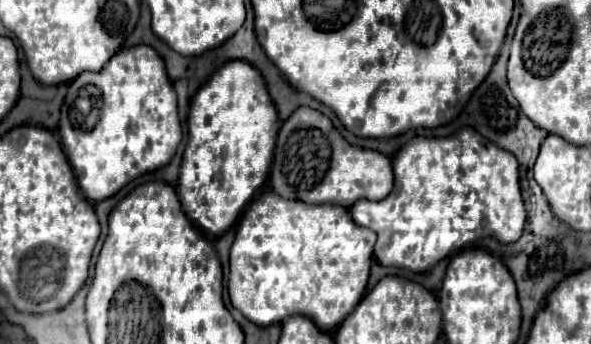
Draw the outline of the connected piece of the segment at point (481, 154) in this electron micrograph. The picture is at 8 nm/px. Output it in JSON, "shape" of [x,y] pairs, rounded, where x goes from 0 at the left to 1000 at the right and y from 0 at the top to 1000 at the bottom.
{"shape":[[[797,369],[782,372],[756,398],[702,398],[665,462],[668,544],[648,584],[604,584],[594,602],[594,631],[604,654],[638,677],[633,747],[651,776],[682,776],[699,794],[716,794],[739,770],[763,730],[787,718],[810,689],[838,689],[848,706],[871,706],[888,654],[888,596],[878,549],[875,462],[868,445],[824,410]]]}

